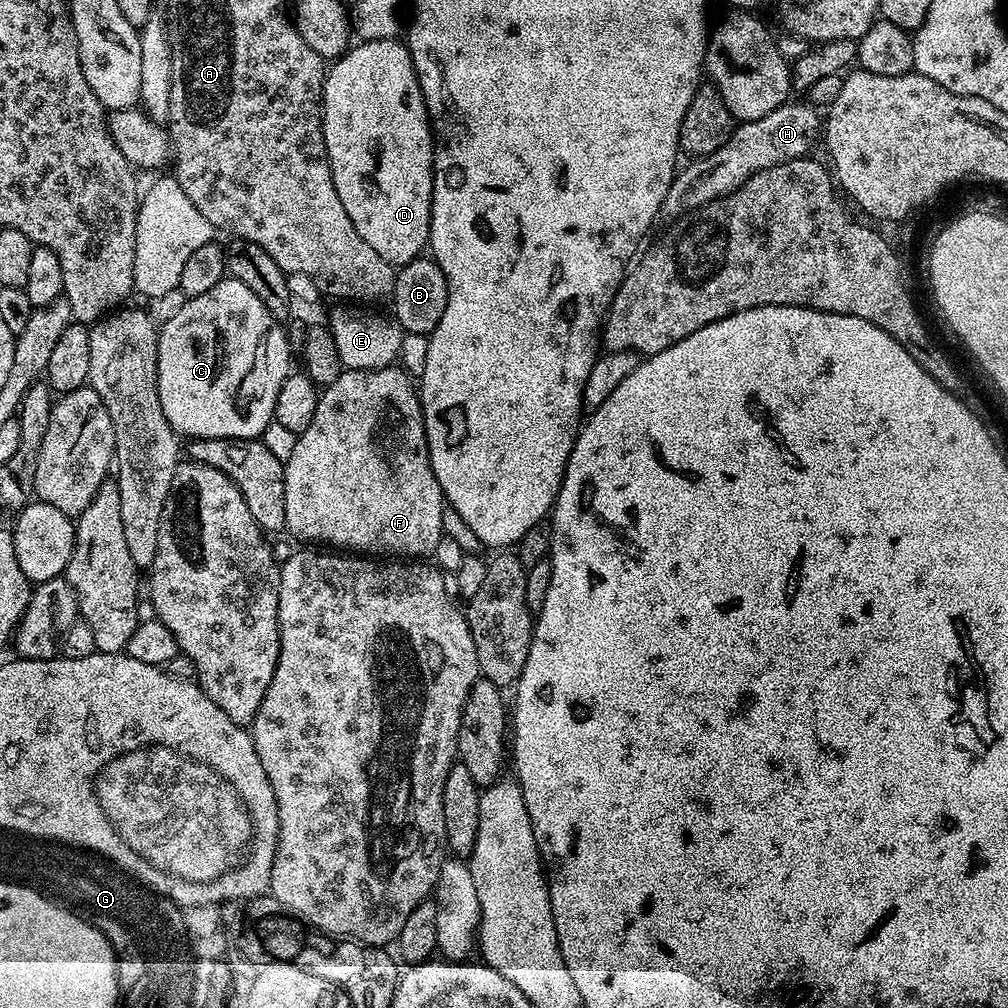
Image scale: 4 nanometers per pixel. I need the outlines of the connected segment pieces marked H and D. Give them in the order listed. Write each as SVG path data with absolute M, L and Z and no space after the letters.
M789 102L778 110L766 114L766 118L743 121L733 127L732 136L714 154L702 156L681 167L672 178L672 185L664 199L663 219L675 222L681 216L701 208L703 204L729 196L735 188L740 188L754 174L782 162L803 160L809 155L812 143L817 143L822 132L822 116L807 102Z
M365 40L349 47L348 51L327 69L324 77L324 141L328 151L328 161L332 167L334 190L338 190L338 198L342 198L342 206L346 206L346 214L350 214L350 222L354 222L354 230L370 242L370 247L386 262L393 266L403 266L421 255L420 251L428 248L428 231L432 221L432 153L434 151L434 133L428 119L428 107L424 105L424 95L414 70L412 55L408 53L407 43L394 40Z

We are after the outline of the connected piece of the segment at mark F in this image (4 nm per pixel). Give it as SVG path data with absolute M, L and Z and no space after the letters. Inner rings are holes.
M399 366L376 369L352 369L341 371L335 382L320 392L318 410L314 419L304 432L296 437L294 454L284 461L284 481L286 482L286 522L287 535L297 536L300 540L321 540L321 545L336 550L347 550L352 554L363 554L368 558L428 558L428 555L445 539L442 530L442 514L446 507L444 491L434 478L434 470L428 453L428 439L424 429L424 410L420 407L417 385Z

